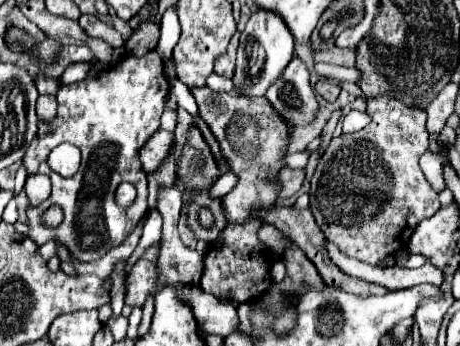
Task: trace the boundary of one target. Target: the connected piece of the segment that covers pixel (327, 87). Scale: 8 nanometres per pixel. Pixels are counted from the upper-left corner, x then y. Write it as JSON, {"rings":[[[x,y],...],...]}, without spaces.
{"rings":[[[319,79],[319,81],[313,85],[313,89],[315,89],[317,95],[321,95],[321,97],[327,99],[327,101],[335,101],[337,95],[339,95],[339,91],[341,91],[341,87],[339,87],[337,83],[327,81],[327,79]]]}

